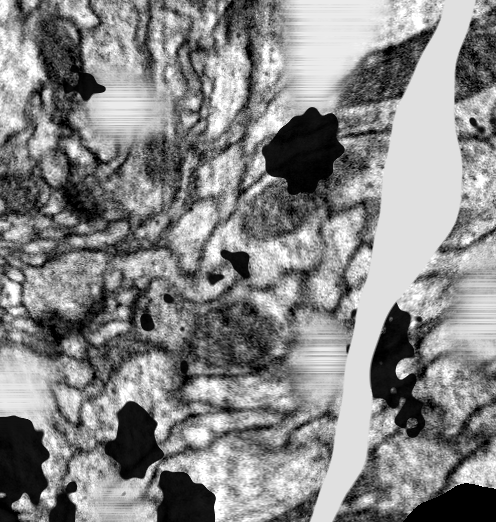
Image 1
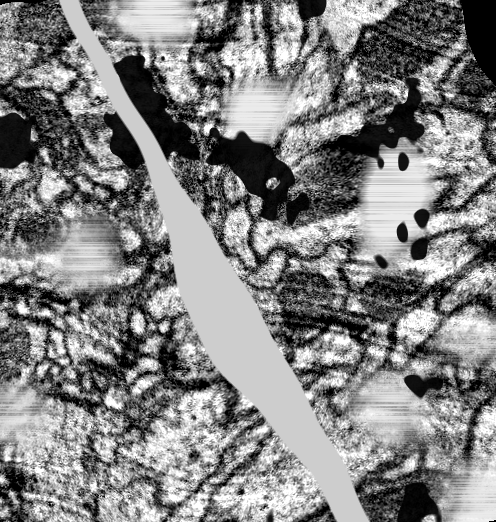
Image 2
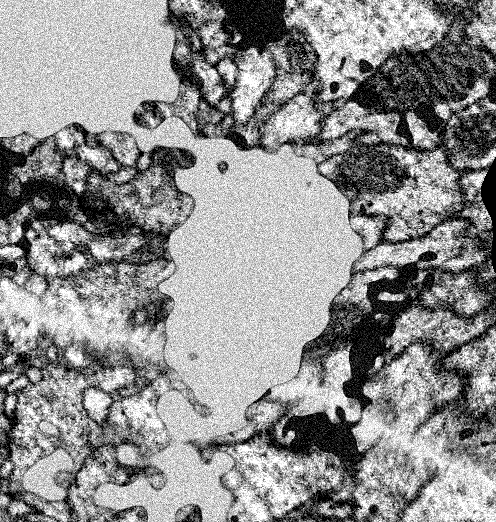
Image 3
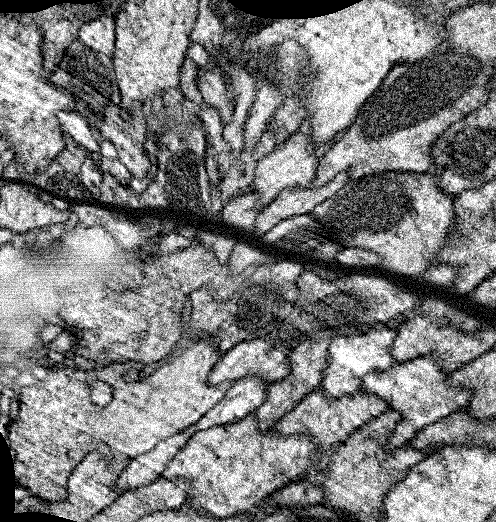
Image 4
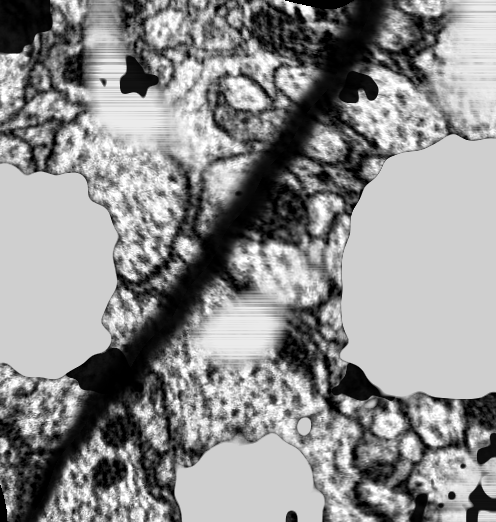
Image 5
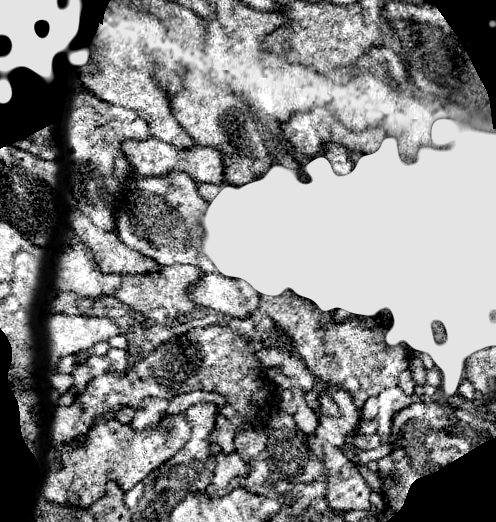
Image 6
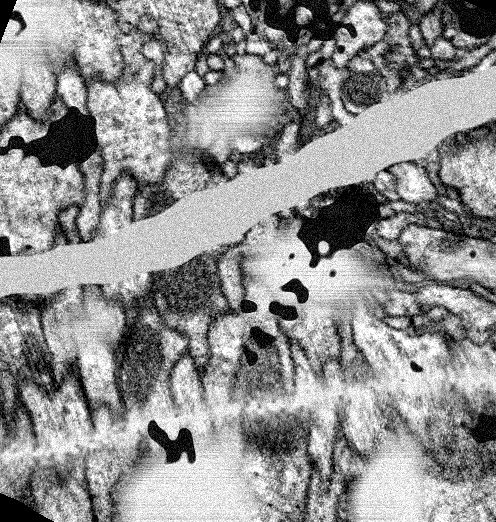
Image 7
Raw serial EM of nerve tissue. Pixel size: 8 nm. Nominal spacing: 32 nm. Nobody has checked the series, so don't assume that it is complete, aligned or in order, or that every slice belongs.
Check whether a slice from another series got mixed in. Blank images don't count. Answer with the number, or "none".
5

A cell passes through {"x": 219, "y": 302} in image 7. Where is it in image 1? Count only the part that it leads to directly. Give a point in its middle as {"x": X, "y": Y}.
{"x": 214, "y": 341}

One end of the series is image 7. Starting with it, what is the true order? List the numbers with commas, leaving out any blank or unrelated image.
7, 2, 1, 6, 3, 4

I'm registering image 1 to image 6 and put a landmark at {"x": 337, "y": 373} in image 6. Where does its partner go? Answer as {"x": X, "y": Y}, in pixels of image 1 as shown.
{"x": 62, "y": 265}

